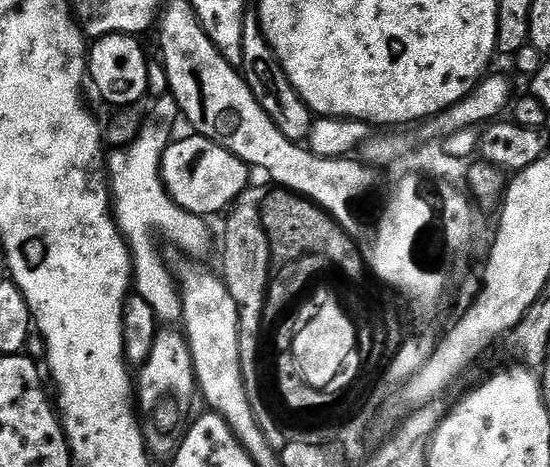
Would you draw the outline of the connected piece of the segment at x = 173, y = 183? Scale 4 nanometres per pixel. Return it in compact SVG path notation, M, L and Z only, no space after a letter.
M191 133L191 138L171 141L162 154L162 178L170 197L174 199L191 216L206 216L202 214L218 214L229 211L237 198L251 185L251 167L247 166L240 156L228 152L219 142L213 142L202 137L201 134Z

